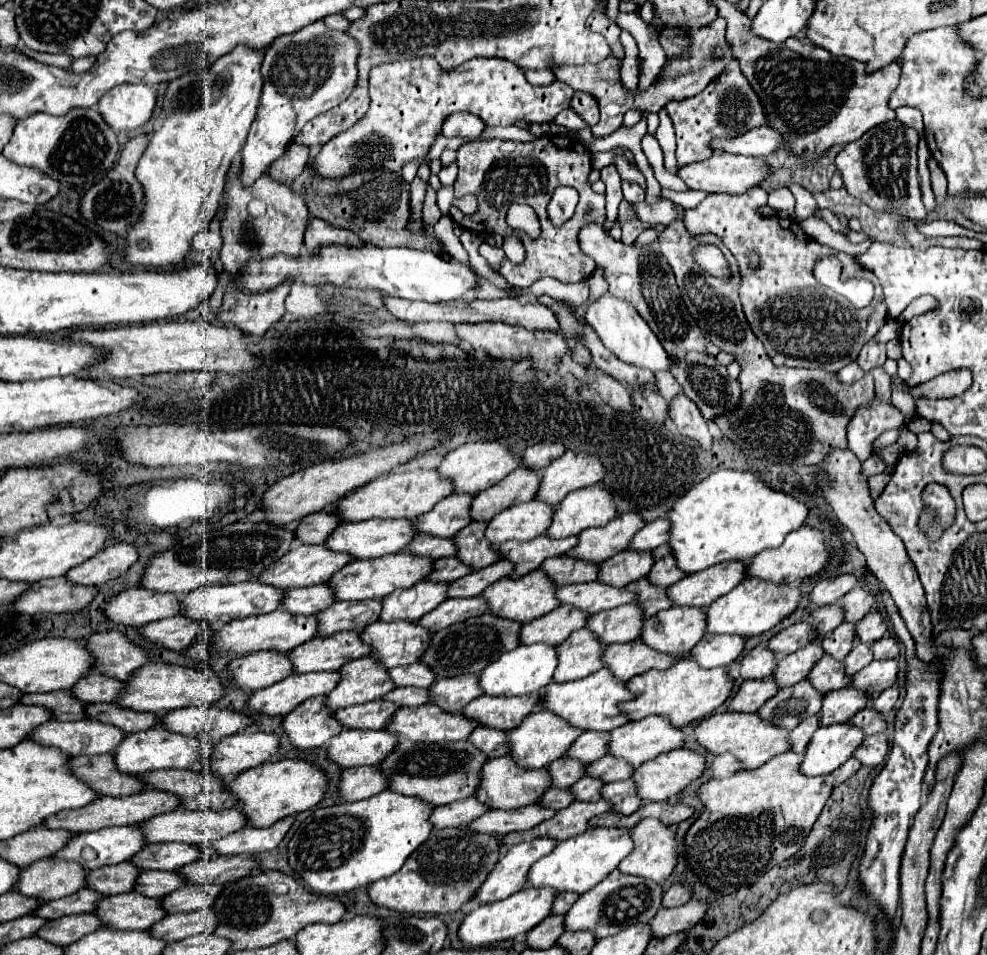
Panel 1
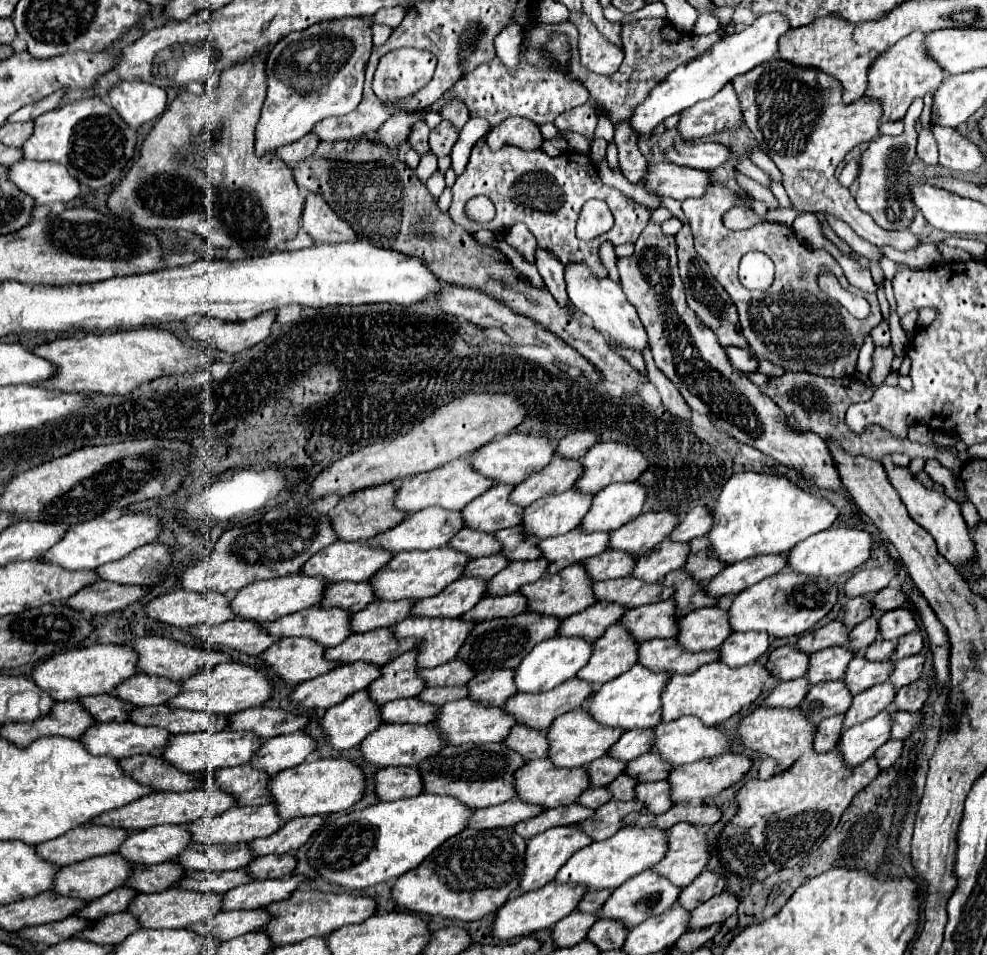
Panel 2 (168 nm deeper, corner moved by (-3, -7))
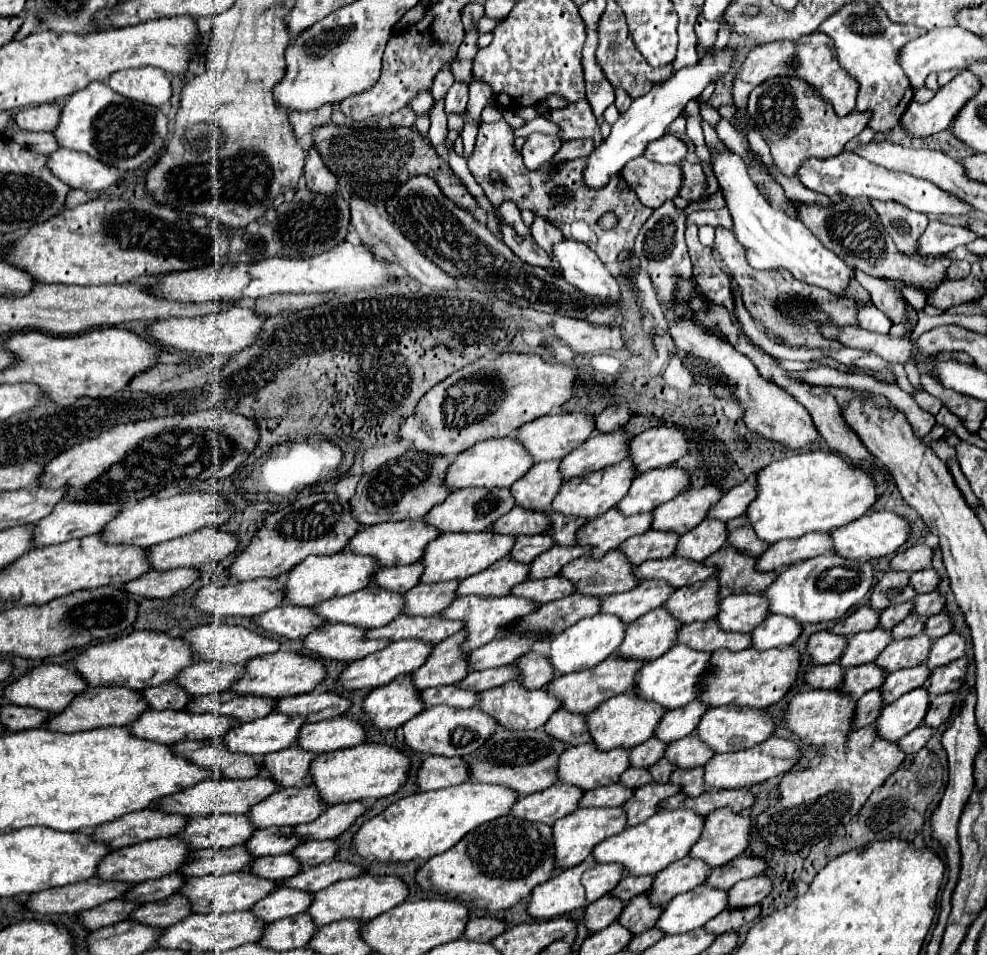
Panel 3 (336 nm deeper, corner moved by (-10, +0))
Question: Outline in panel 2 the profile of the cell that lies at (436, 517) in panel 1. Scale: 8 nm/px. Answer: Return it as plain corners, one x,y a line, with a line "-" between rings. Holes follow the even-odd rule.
498,484
466,504
466,508
462,510
464,528
496,532
502,528
518,526
522,520
522,508
508,500
510,492
512,486

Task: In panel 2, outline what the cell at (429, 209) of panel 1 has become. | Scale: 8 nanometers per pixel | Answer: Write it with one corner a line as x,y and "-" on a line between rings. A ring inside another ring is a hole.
434,172
434,174
428,178
428,182
426,182
426,188
430,188
434,202
438,202
440,194
444,192
444,176
442,176
442,174
438,174
438,172

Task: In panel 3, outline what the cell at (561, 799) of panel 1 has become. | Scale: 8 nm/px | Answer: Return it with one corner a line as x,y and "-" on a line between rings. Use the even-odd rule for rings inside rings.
629,767
625,771
625,775
621,775
621,783
627,783
627,787
641,787
645,783
651,783
651,773
649,769
635,769
635,767

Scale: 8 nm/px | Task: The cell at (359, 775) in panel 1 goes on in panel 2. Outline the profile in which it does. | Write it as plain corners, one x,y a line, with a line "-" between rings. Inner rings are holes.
410,766
382,768
374,776
374,794
378,800
400,800
422,794
420,772

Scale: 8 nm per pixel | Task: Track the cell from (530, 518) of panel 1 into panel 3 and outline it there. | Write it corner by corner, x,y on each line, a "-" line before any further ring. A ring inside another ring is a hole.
629,459
603,467
589,475
583,475
583,477
573,477
573,479
565,481
565,485
561,487
561,493
553,499
553,511
565,513
565,515
575,515
575,517
595,519
597,515
603,515
605,511
613,509
625,497
625,491
629,491
629,483
633,483
635,477
637,477
637,467

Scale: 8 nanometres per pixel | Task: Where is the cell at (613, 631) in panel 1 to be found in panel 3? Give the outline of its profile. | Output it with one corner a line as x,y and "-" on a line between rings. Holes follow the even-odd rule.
711,577
707,581
677,589
665,603
665,609
669,609
683,623
695,623
713,619
719,611
719,603
721,599
717,595
717,579

